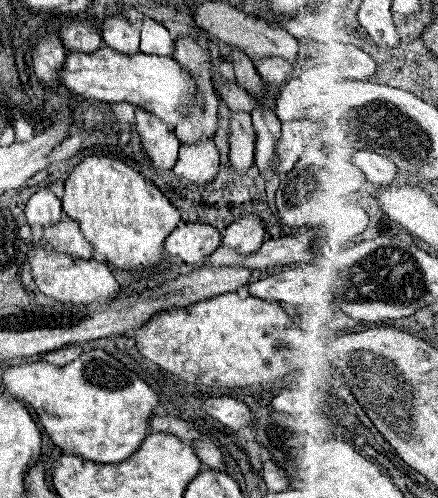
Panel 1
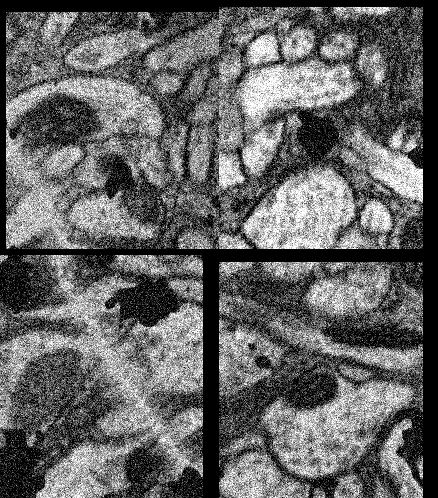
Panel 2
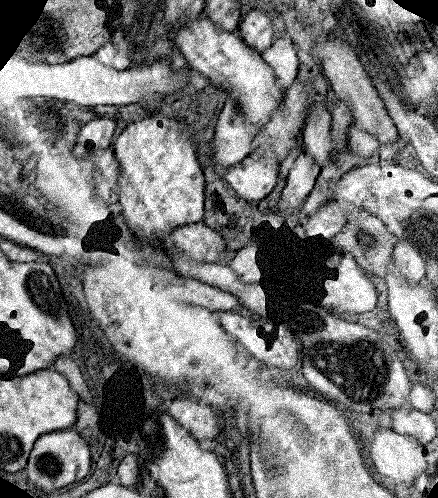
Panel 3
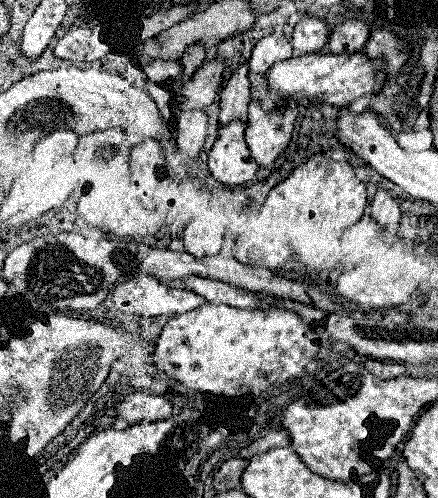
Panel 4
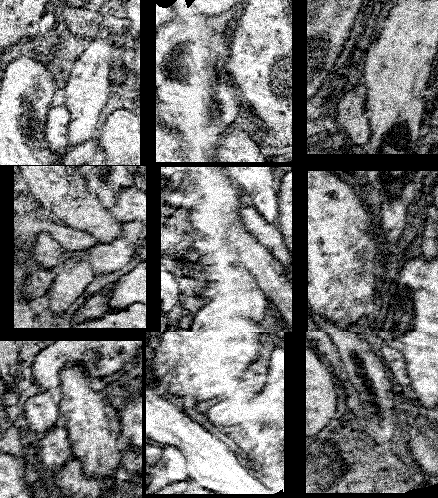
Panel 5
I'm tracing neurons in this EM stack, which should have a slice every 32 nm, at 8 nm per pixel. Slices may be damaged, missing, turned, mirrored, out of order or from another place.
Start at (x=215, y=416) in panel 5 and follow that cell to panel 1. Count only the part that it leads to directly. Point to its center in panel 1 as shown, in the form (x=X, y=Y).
(x=43, y=209)

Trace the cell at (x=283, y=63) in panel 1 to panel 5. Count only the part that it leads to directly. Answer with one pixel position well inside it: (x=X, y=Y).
(x=48, y=252)

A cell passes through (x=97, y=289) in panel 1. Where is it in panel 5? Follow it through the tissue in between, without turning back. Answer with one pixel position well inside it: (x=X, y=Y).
(x=310, y=404)

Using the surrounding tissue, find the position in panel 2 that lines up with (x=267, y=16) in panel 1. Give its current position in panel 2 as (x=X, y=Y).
(x=172, y=32)

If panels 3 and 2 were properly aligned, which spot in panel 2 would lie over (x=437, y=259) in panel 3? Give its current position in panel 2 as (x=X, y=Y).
(x=42, y=138)

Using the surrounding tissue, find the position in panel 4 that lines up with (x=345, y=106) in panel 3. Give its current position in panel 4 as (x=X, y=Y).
(x=193, y=53)

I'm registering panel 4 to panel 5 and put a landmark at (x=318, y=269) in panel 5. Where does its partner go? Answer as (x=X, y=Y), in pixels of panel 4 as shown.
(x=260, y=327)

